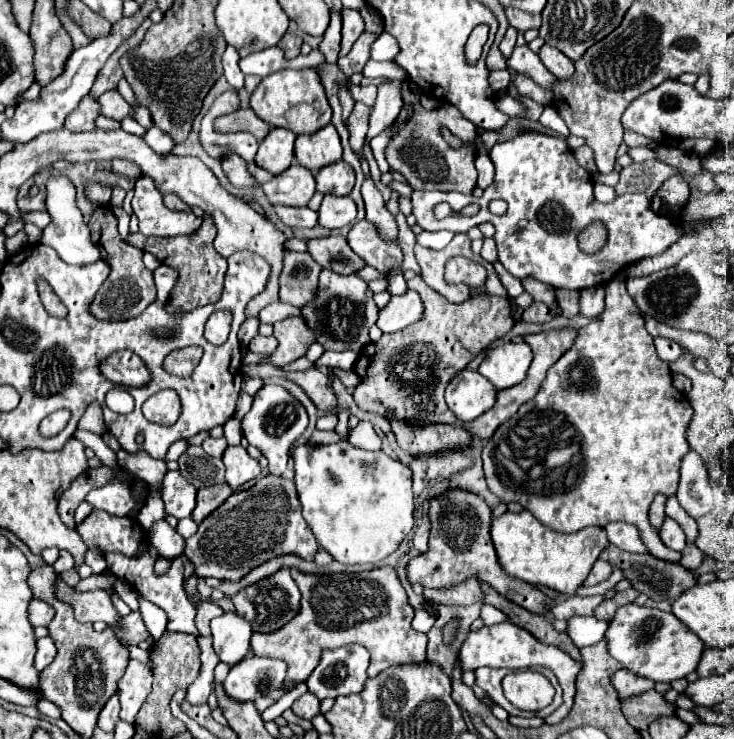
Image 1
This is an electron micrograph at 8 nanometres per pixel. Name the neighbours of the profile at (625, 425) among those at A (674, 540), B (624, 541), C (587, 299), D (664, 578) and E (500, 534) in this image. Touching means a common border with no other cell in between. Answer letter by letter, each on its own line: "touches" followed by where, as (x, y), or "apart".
A: touches (666, 545)
B: touches (635, 527)
C: touches (604, 303)
D: touches (663, 559)
E: touches (556, 529)

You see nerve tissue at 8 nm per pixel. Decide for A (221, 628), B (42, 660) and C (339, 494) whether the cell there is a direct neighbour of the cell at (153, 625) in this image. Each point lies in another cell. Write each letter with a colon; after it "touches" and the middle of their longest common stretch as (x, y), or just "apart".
A: apart
B: apart
C: apart

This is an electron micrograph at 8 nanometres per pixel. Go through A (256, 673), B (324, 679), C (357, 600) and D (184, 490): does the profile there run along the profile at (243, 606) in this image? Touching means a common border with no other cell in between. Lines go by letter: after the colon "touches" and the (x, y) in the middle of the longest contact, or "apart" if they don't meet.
A: apart
B: apart
C: touches (294, 615)
D: apart

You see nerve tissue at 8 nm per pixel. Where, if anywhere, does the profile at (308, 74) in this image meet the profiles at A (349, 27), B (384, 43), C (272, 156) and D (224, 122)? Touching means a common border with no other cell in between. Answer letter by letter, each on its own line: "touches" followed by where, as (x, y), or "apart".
A: apart
B: apart
C: touches (286, 128)
D: touches (260, 117)

